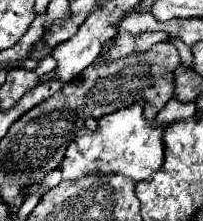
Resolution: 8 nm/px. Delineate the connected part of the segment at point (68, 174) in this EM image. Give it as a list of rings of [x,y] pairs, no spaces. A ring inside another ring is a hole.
[[[135,103],[131,107],[101,117],[99,129],[93,133],[83,127],[69,143],[67,153],[59,163],[59,169],[63,173],[63,181],[77,181],[79,177],[85,175],[119,173],[139,183],[151,179],[151,175],[161,165],[163,165],[163,125],[149,123],[143,117],[143,103]]]

